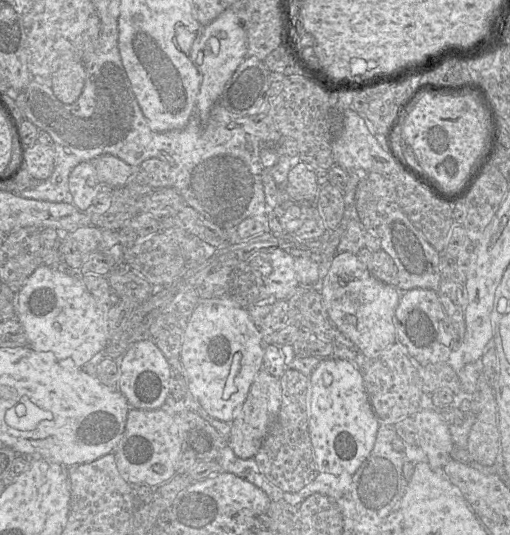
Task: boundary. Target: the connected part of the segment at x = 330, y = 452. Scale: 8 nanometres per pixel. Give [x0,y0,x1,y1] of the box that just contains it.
[309,359,380,473]

